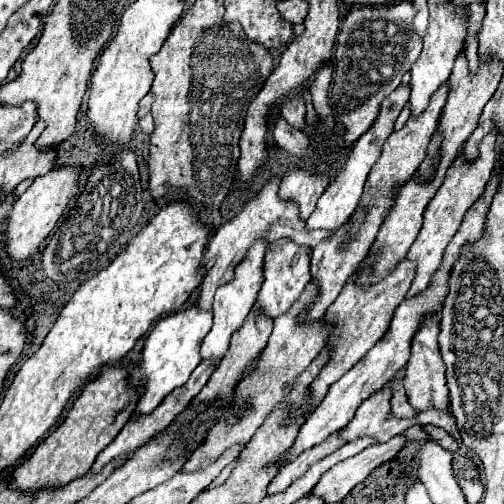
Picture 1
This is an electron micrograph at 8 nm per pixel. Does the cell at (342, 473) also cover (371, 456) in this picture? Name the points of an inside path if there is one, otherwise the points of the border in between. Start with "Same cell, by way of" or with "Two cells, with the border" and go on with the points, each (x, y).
Same cell, by way of (356, 469)

